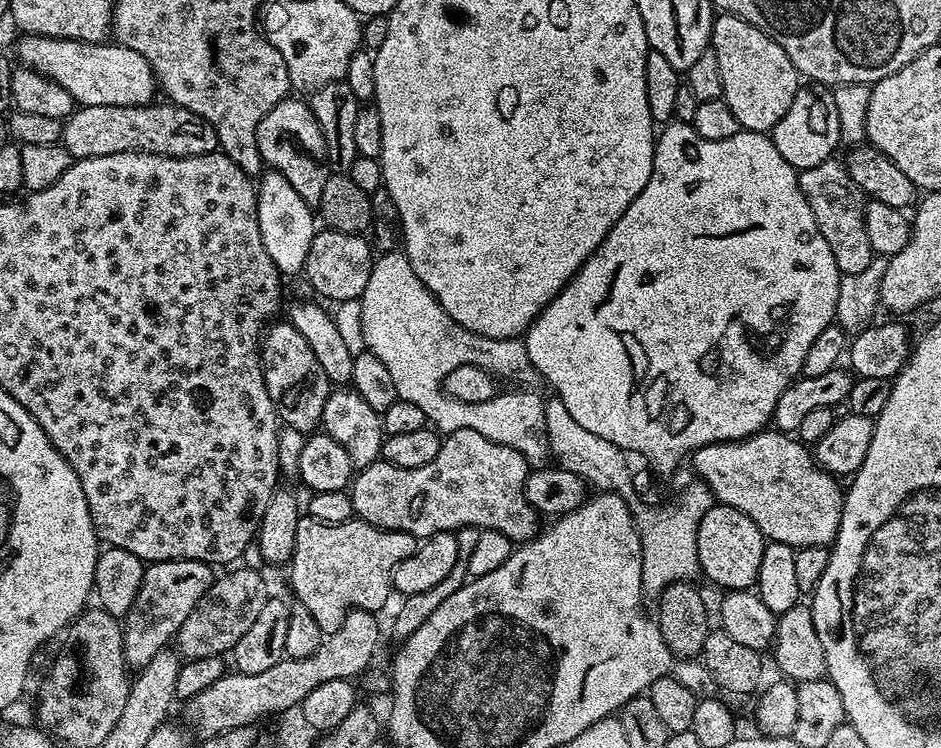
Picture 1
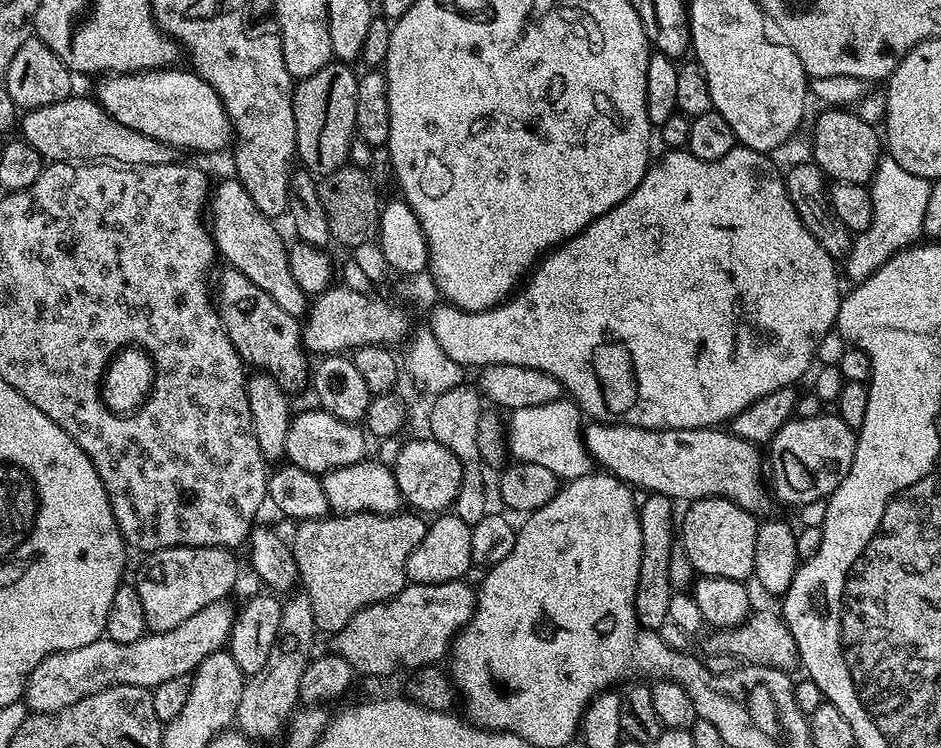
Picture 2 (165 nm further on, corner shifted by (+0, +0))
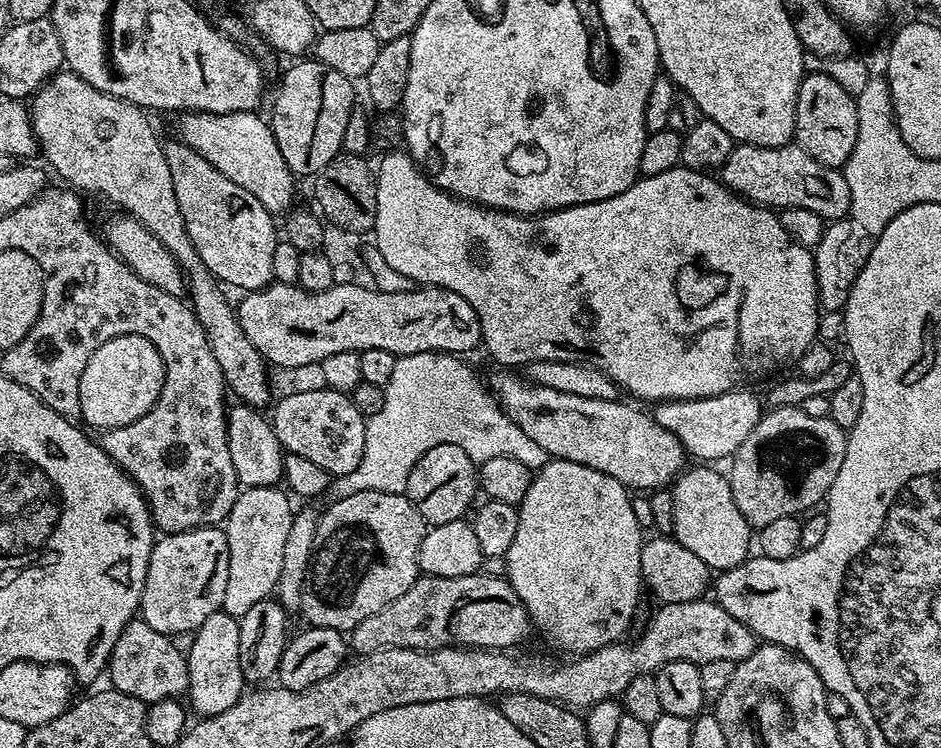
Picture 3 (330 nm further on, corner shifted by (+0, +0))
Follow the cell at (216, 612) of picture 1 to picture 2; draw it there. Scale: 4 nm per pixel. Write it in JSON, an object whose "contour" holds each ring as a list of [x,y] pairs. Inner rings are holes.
{"contour":[[[219,600],[198,614],[190,614],[182,626],[165,632],[149,631],[129,644],[101,638],[78,650],[51,652],[31,671],[23,694],[25,705],[33,713],[57,712],[82,702],[90,694],[98,694],[119,684],[154,689],[169,678],[178,678],[195,672],[202,661],[221,651],[227,645],[236,621],[237,609]]]}

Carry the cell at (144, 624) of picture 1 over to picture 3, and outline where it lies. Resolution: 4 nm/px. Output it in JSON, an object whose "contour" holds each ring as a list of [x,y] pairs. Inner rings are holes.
{"contour":[[[223,527],[191,528],[185,532],[161,535],[152,545],[150,562],[146,566],[146,582],[140,599],[139,615],[150,626],[154,626],[154,630],[169,638],[180,638],[183,632],[195,633],[202,622],[210,618],[210,614],[221,611],[229,569],[230,550],[227,549],[227,534]]]}

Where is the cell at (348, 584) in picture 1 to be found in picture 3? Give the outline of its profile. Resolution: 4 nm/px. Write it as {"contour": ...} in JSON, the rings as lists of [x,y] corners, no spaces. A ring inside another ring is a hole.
{"contour":[[[362,490],[358,494],[341,496],[333,501],[328,509],[320,512],[312,551],[312,567],[308,569],[310,587],[302,594],[299,611],[304,612],[311,627],[333,628],[348,634],[358,626],[358,622],[370,618],[370,614],[378,614],[382,606],[390,606],[394,598],[406,594],[406,590],[414,586],[421,575],[418,546],[422,546],[426,525],[422,514],[418,514],[407,495],[398,492]]]}

